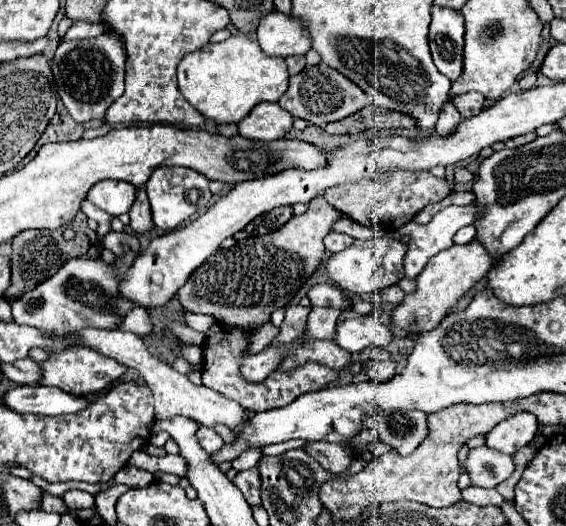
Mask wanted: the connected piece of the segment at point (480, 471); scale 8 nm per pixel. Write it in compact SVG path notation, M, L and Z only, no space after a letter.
M478 446L470 450L462 468L468 472L471 486L492 489L512 474L514 464L512 456L490 450L488 446Z

